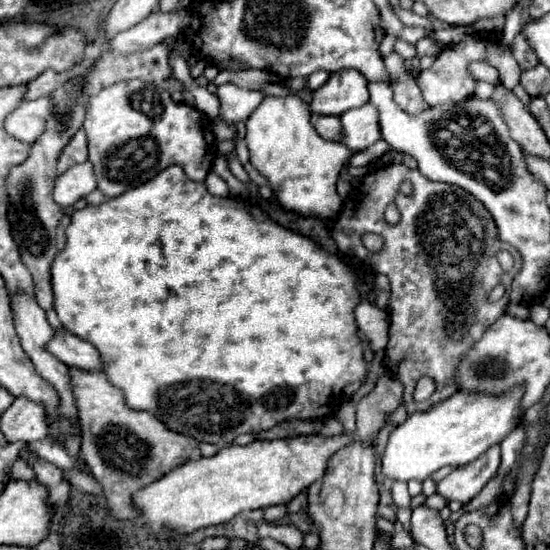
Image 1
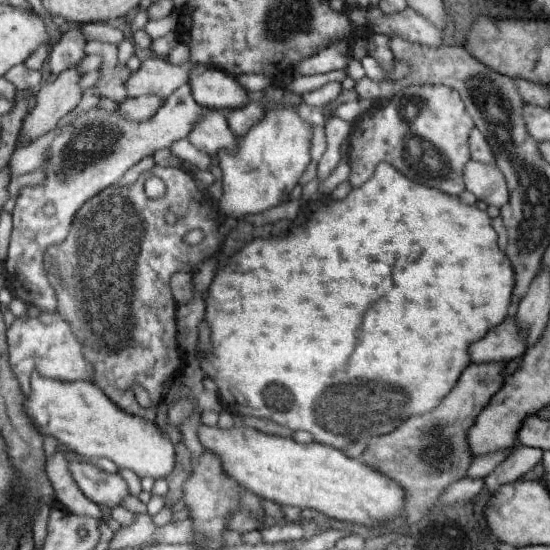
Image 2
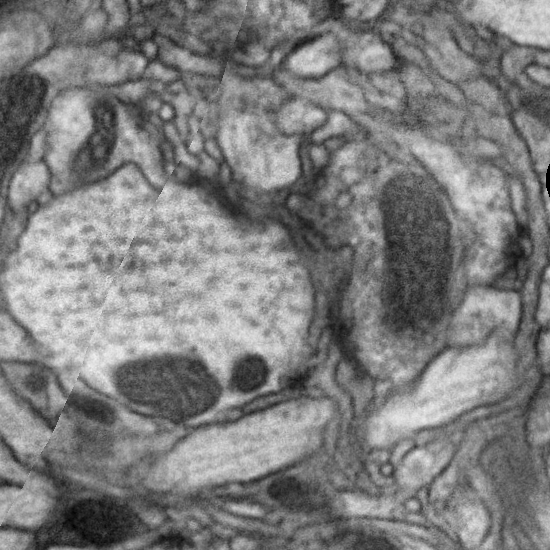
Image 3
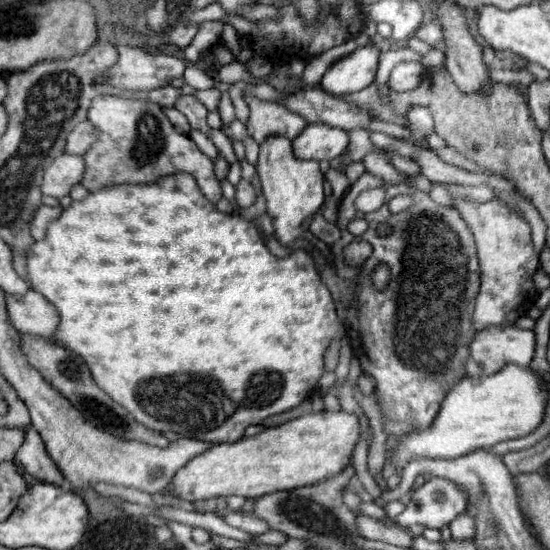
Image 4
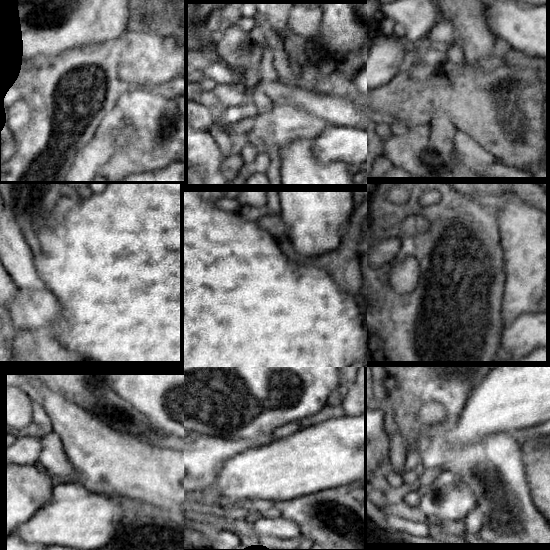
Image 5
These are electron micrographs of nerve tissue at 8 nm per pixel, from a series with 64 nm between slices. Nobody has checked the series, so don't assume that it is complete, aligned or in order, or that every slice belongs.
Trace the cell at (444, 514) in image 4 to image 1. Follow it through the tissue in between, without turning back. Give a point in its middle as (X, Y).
(464, 484)

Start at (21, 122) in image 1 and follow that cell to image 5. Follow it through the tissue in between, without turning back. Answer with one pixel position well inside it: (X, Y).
(19, 114)

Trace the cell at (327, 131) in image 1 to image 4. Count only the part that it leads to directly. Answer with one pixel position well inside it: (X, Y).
(266, 118)

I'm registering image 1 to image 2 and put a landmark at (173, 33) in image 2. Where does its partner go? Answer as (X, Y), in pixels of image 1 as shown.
(389, 35)

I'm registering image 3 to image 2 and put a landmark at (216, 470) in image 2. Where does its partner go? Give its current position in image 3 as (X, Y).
(315, 445)

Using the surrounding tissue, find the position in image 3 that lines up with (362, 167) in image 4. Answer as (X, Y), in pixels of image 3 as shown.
(341, 142)

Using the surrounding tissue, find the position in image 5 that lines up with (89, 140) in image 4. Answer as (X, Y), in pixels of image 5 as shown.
(114, 133)

